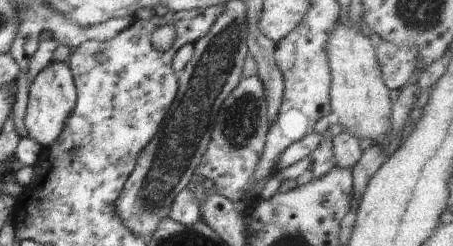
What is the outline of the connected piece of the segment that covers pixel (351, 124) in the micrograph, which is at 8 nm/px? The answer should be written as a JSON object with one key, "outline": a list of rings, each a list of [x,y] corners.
{"outline":[[[347,16],[346,26],[341,26],[338,21],[335,32],[328,38],[326,55],[331,69],[329,96],[332,113],[337,115],[344,131],[359,142],[361,139],[372,139],[378,145],[391,131],[392,108],[375,49],[368,36],[350,27]]]}

